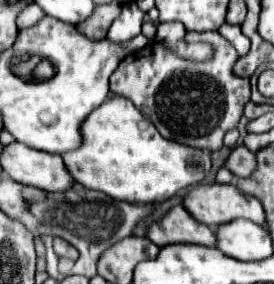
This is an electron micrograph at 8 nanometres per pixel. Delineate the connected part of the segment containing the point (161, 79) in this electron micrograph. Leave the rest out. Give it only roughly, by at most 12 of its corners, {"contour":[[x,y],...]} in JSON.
{"contour":[[218,33],[206,63],[152,41],[122,59],[110,91],[162,137],[218,151],[250,101]]}

